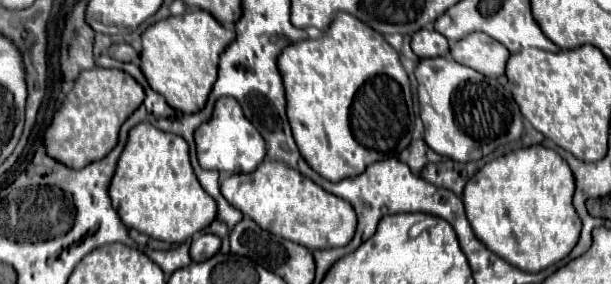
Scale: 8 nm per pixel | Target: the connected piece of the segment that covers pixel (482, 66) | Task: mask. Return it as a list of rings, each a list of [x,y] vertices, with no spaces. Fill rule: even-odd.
[[[470,33],[452,45],[452,57],[484,75],[500,77],[506,73],[510,51],[486,33]]]

